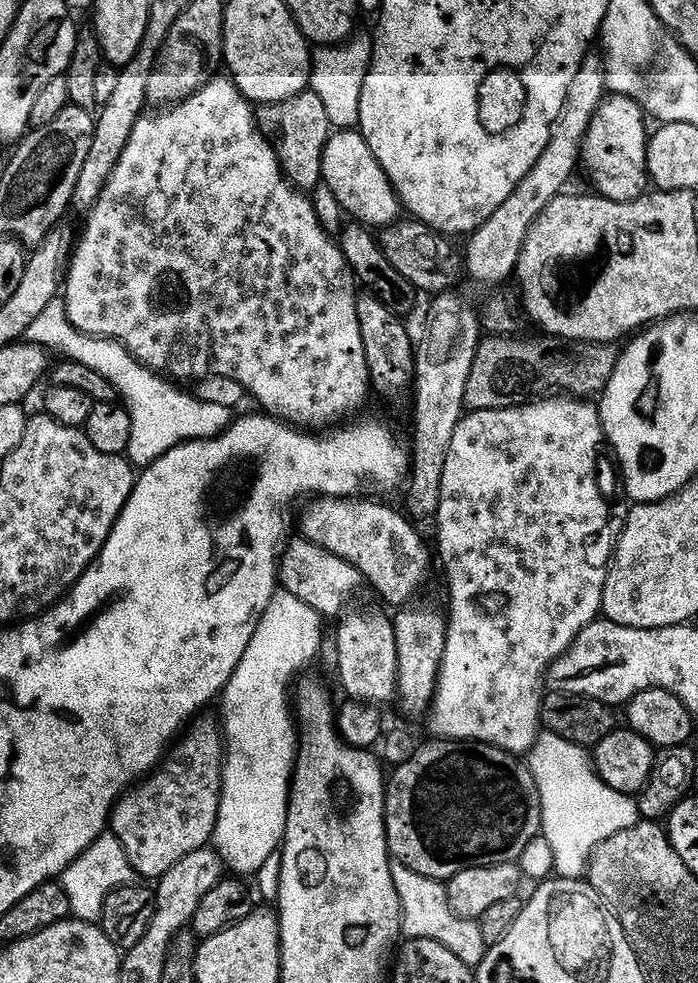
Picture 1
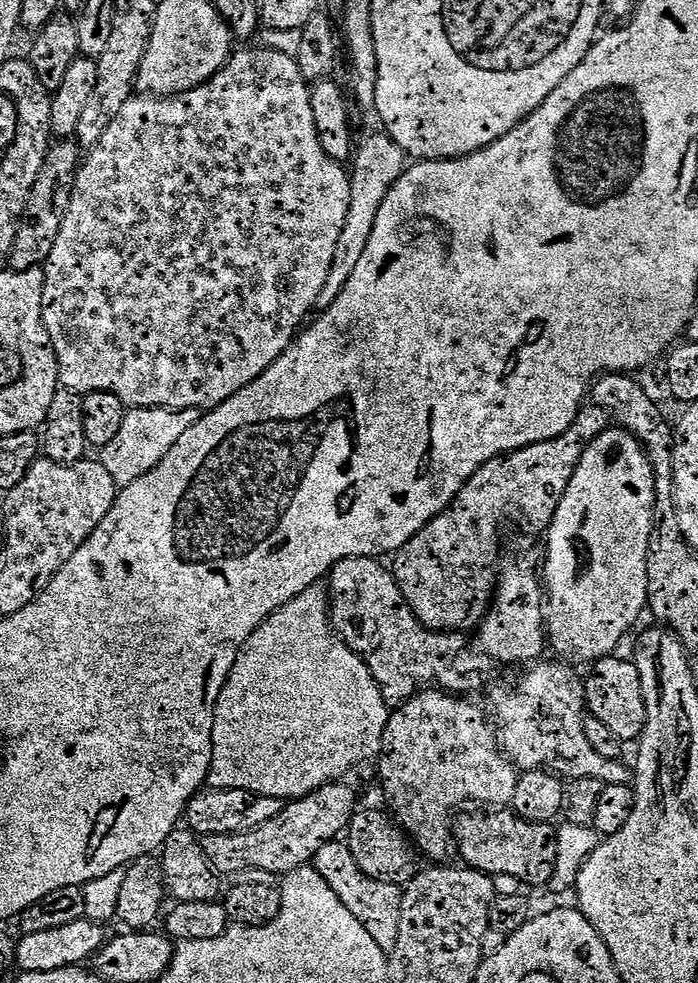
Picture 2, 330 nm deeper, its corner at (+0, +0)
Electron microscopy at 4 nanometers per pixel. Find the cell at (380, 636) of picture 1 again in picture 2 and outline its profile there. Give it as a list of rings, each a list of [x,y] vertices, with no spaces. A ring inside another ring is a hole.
[[[333,782],[324,784],[318,790],[314,790],[308,796],[303,796],[301,800],[293,800],[285,803],[284,809],[266,826],[258,826],[249,832],[243,832],[235,836],[234,834],[214,834],[203,837],[205,858],[209,861],[217,873],[224,872],[248,872],[255,870],[272,871],[277,874],[287,874],[296,868],[303,868],[312,862],[322,846],[335,841],[341,834],[347,833],[352,817],[356,815],[358,805],[356,805],[356,792],[348,785],[348,782]]]

